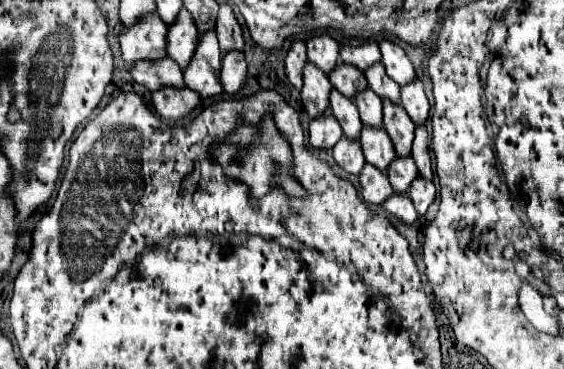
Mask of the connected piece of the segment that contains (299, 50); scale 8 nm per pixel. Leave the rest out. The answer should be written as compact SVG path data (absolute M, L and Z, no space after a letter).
M296 40L286 56L286 76L290 80L290 84L300 92L302 90L302 72L304 72L304 66L308 64L308 58L306 58L306 46L302 40Z

